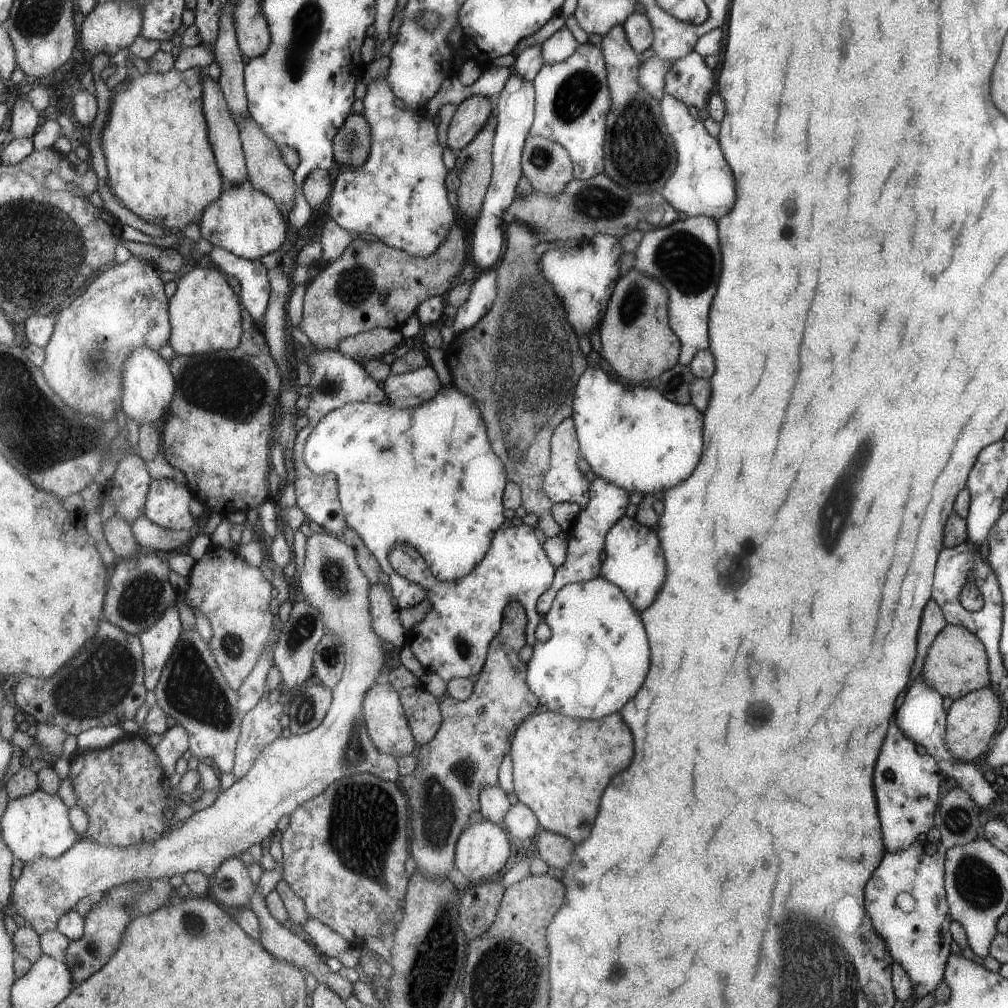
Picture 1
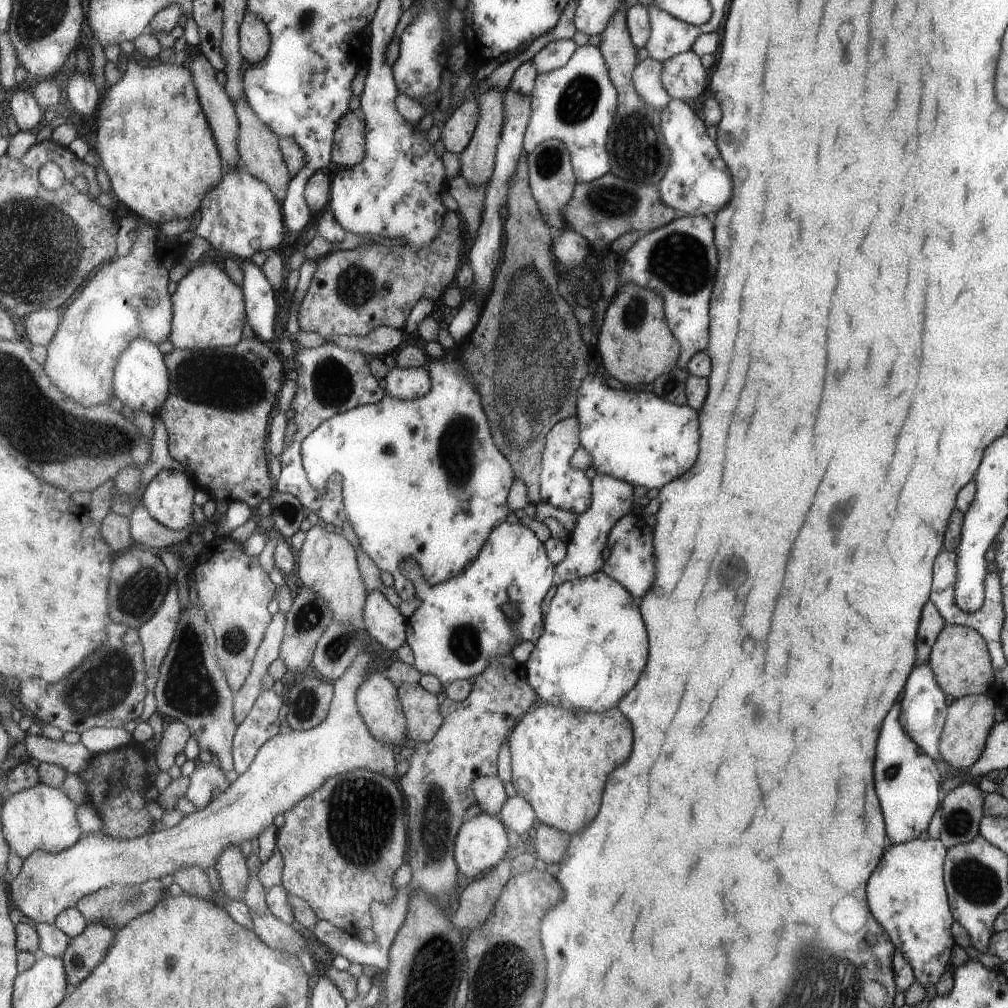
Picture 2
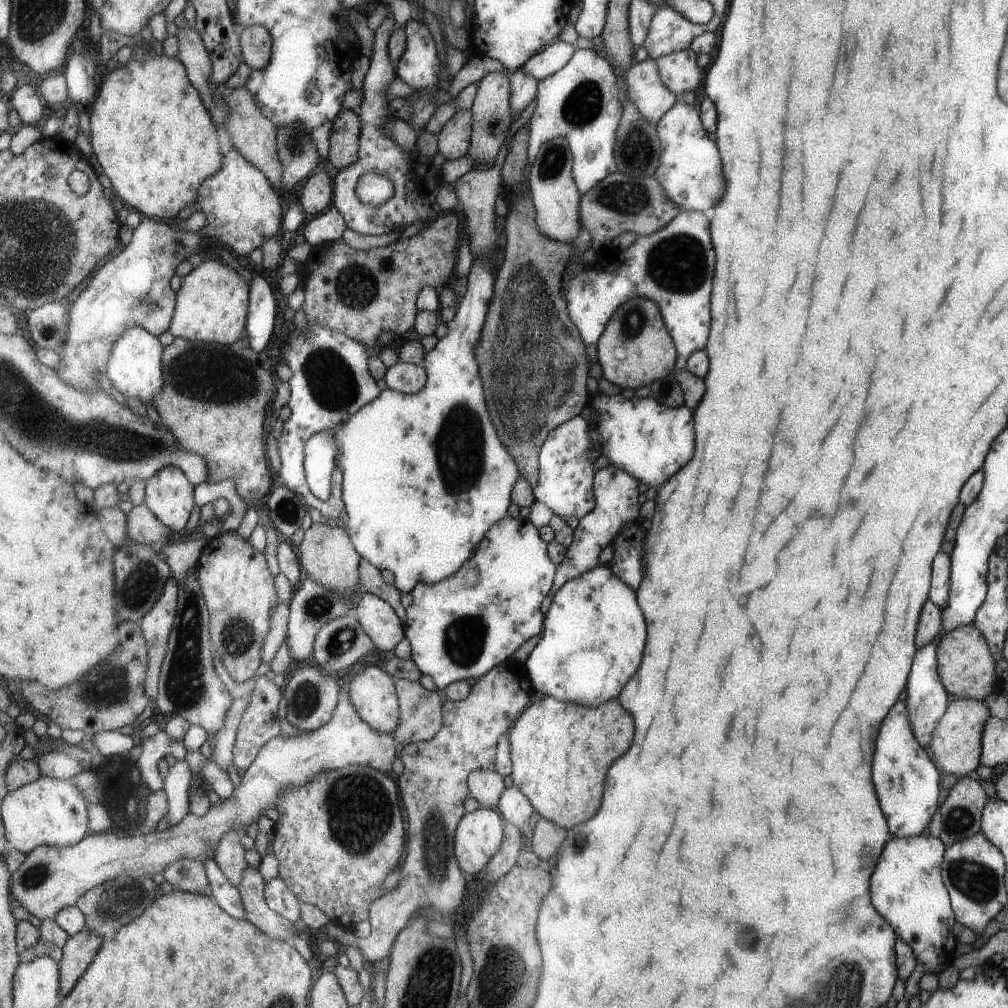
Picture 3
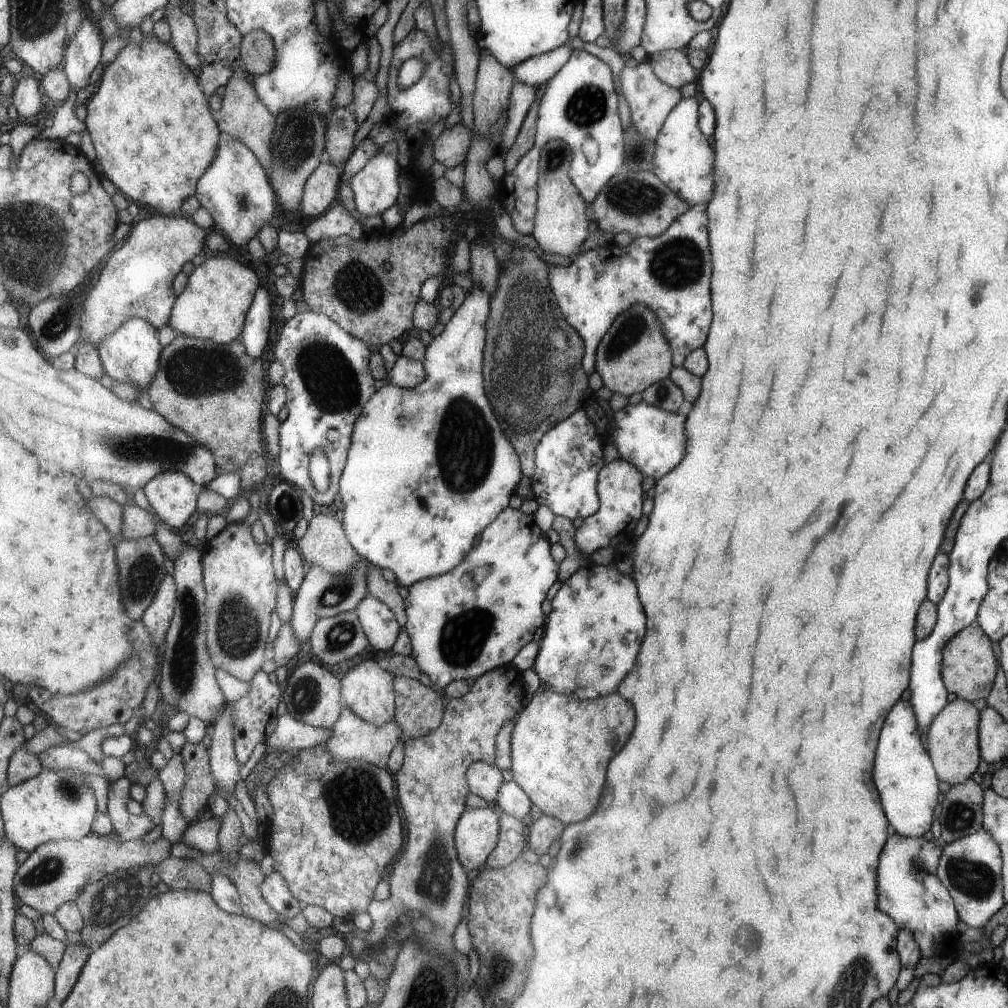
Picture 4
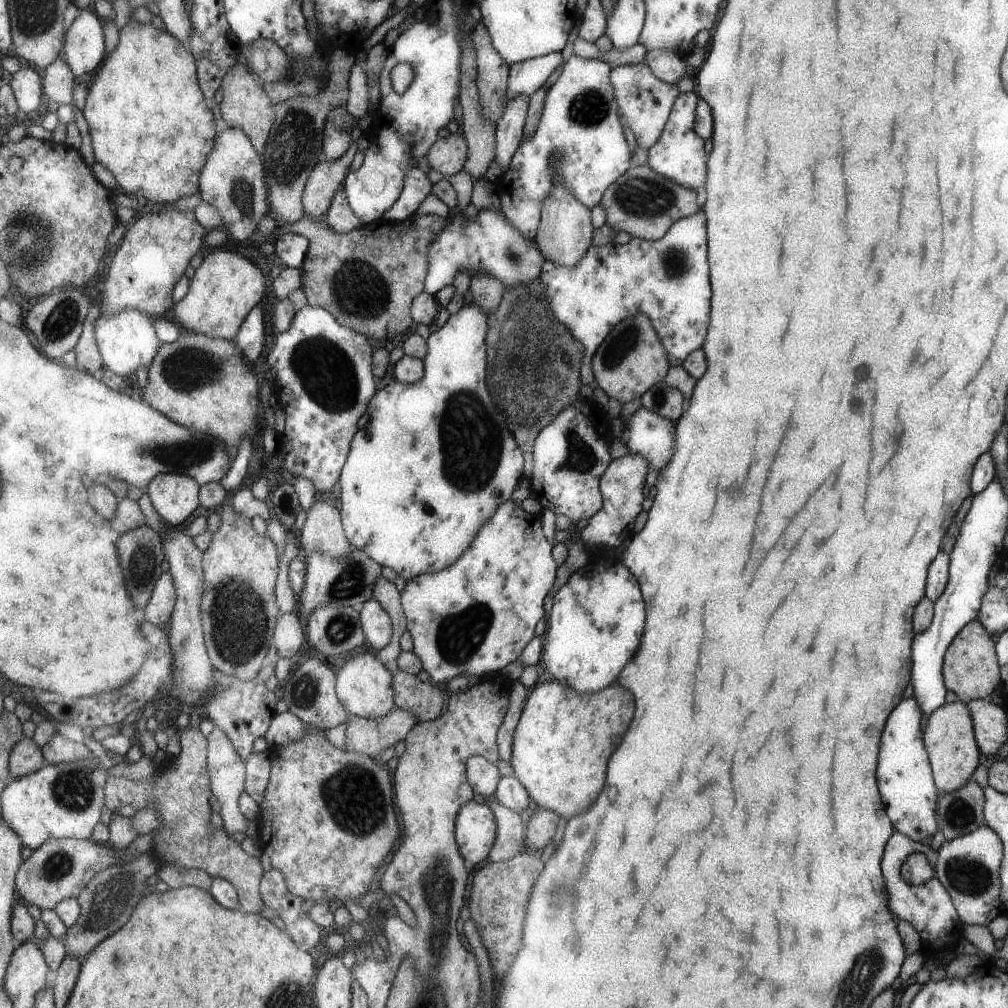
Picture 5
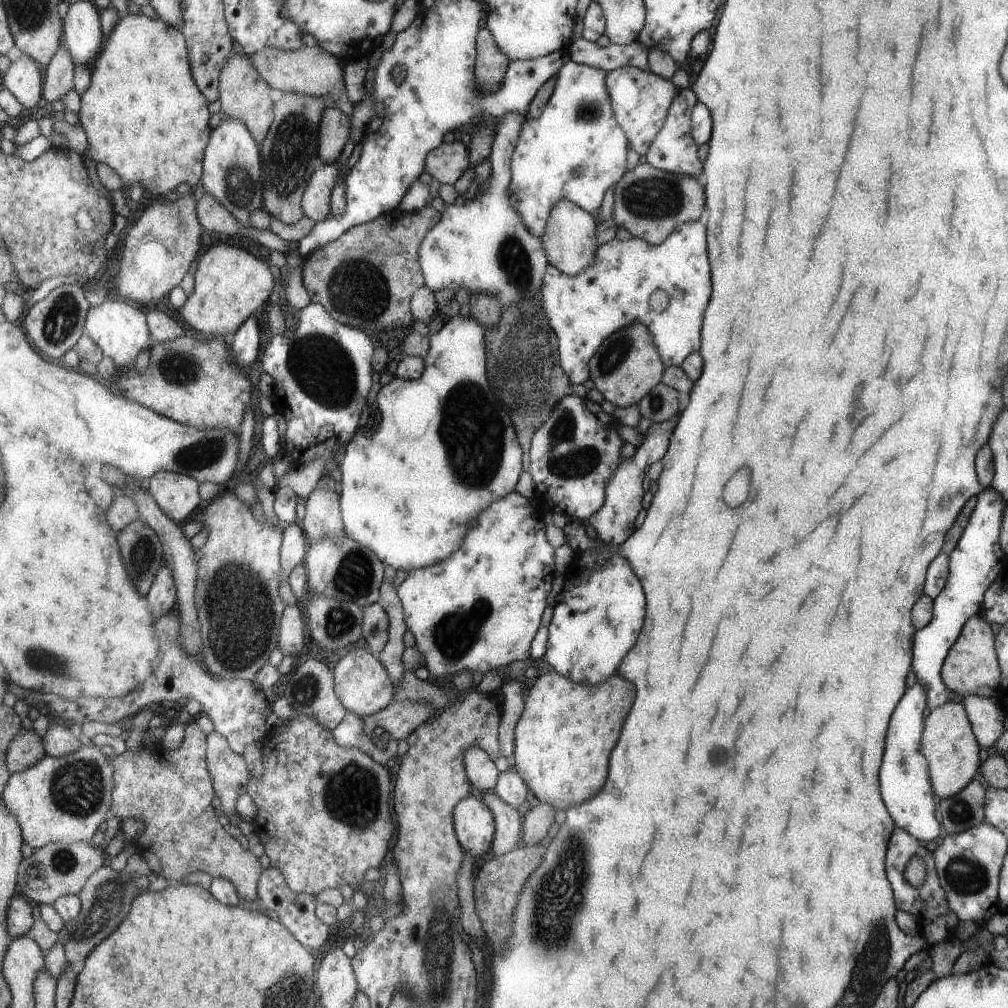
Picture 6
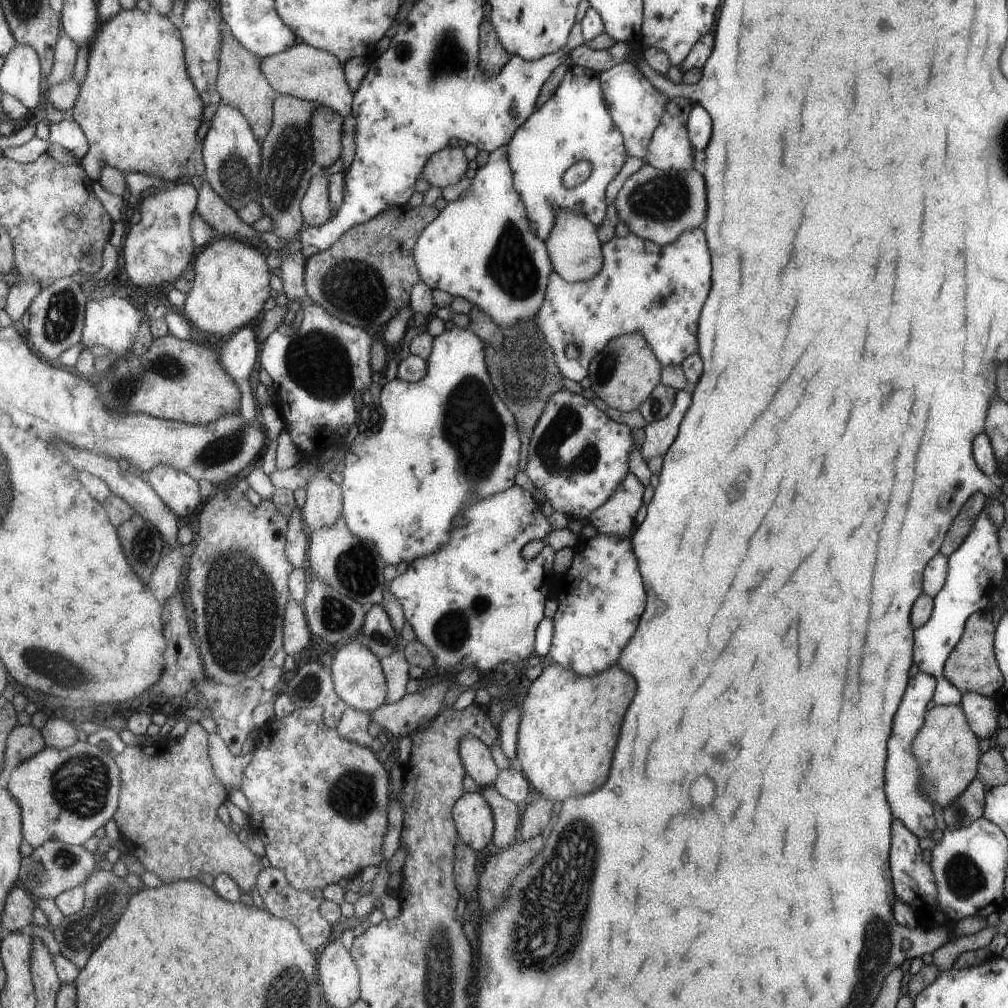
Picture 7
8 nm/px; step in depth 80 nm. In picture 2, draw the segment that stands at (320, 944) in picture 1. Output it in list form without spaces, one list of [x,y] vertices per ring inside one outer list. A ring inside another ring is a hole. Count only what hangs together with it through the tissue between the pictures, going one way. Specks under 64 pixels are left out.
[[[507,653],[494,656],[488,666],[471,680],[471,691],[461,702],[445,697],[440,702],[441,726],[424,743],[413,744],[415,752],[409,756],[409,768],[398,778],[405,792],[408,815],[408,859],[411,880],[387,904],[372,904],[375,941],[369,946],[347,946],[337,944],[337,927],[330,922],[319,920],[309,929],[313,936],[334,956],[349,956],[349,963],[367,964],[386,970],[388,948],[397,929],[403,922],[408,905],[408,894],[421,889],[433,896],[441,904],[455,902],[457,891],[456,860],[453,860],[453,840],[463,823],[463,815],[468,806],[476,804],[472,782],[481,776],[495,777],[500,746],[507,742],[509,728],[513,728],[520,718],[530,710],[529,704],[538,700],[525,676],[515,674],[525,672],[523,663],[517,663]]]

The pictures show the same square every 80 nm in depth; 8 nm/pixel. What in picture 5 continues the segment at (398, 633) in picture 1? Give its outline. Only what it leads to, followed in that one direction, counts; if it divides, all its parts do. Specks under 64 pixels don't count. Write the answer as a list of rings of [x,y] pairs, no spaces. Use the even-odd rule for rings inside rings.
[[[373,598],[360,606],[361,628],[367,644],[375,650],[381,650],[389,641],[392,624],[384,608]]]

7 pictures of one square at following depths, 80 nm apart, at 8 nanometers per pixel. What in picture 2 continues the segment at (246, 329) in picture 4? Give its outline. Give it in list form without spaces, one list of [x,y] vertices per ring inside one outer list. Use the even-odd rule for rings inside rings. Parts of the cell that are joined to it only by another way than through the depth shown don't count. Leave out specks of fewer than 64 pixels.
[[[252,261],[237,262],[243,275],[240,288],[244,294],[246,321],[256,340],[265,343],[273,336],[273,315],[277,306],[273,299],[273,288],[262,267],[258,267]]]

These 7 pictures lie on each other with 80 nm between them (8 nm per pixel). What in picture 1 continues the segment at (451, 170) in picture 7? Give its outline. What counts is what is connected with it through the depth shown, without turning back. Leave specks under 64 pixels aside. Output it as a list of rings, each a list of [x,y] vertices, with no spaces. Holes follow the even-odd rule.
[[[471,95],[460,101],[448,126],[446,144],[454,152],[469,144],[493,114],[493,98]]]

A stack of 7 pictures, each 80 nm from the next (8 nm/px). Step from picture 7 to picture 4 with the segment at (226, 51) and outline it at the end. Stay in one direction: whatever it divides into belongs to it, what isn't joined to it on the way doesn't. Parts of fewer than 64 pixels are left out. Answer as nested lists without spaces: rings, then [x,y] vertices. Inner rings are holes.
[[[242,77],[232,78],[225,86],[225,95],[217,115],[221,130],[243,142],[253,152],[263,168],[268,169],[272,165],[271,142],[275,134],[276,117],[268,111],[256,95],[253,84]]]

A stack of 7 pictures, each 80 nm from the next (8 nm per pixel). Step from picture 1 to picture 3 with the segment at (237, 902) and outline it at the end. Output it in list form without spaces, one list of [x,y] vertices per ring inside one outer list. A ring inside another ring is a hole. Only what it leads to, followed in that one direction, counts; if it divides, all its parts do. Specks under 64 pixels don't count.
[[[231,831],[224,836],[220,846],[216,848],[215,859],[233,886],[238,886],[245,872],[243,848],[239,844],[239,832]]]

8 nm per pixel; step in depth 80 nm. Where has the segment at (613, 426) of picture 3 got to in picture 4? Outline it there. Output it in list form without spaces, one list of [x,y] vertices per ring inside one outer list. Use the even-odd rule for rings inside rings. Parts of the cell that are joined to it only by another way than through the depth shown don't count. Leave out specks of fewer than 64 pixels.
[[[640,401],[629,404],[615,411],[612,416],[613,425],[605,433],[604,440],[613,444],[618,452],[618,459],[632,464],[644,476],[659,480],[671,468],[675,468],[685,454],[685,434],[683,434],[683,414],[665,412],[656,405]]]

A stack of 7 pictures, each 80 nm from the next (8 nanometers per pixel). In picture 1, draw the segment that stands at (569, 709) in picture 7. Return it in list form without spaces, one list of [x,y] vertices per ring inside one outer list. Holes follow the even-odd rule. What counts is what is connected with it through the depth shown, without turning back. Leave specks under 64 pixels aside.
[[[543,709],[520,724],[510,739],[512,742],[507,752],[512,760],[512,783],[518,802],[532,810],[543,830],[567,837],[573,844],[583,842],[589,836],[601,792],[605,790],[609,778],[625,770],[633,756],[631,732],[619,712],[605,716],[605,720],[575,720]]]

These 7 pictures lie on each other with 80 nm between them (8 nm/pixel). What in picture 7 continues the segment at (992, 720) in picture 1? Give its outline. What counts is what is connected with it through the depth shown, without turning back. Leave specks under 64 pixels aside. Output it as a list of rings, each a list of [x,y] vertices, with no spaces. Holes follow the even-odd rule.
[[[933,704],[924,716],[924,726],[913,740],[910,751],[920,768],[921,796],[938,804],[939,810],[959,796],[975,778],[977,758],[980,756],[978,738],[973,733],[959,705]]]

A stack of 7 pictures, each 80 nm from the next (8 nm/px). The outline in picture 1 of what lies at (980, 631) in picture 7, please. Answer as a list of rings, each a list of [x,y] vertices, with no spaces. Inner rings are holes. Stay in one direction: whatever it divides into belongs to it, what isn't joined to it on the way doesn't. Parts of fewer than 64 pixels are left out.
[[[945,625],[930,642],[926,648],[927,652],[923,659],[922,669],[920,674],[927,685],[933,687],[941,696],[949,696],[954,701],[960,696],[967,694],[969,691],[977,690],[989,684],[988,675],[988,655],[985,652],[984,644],[968,629],[957,625]]]

